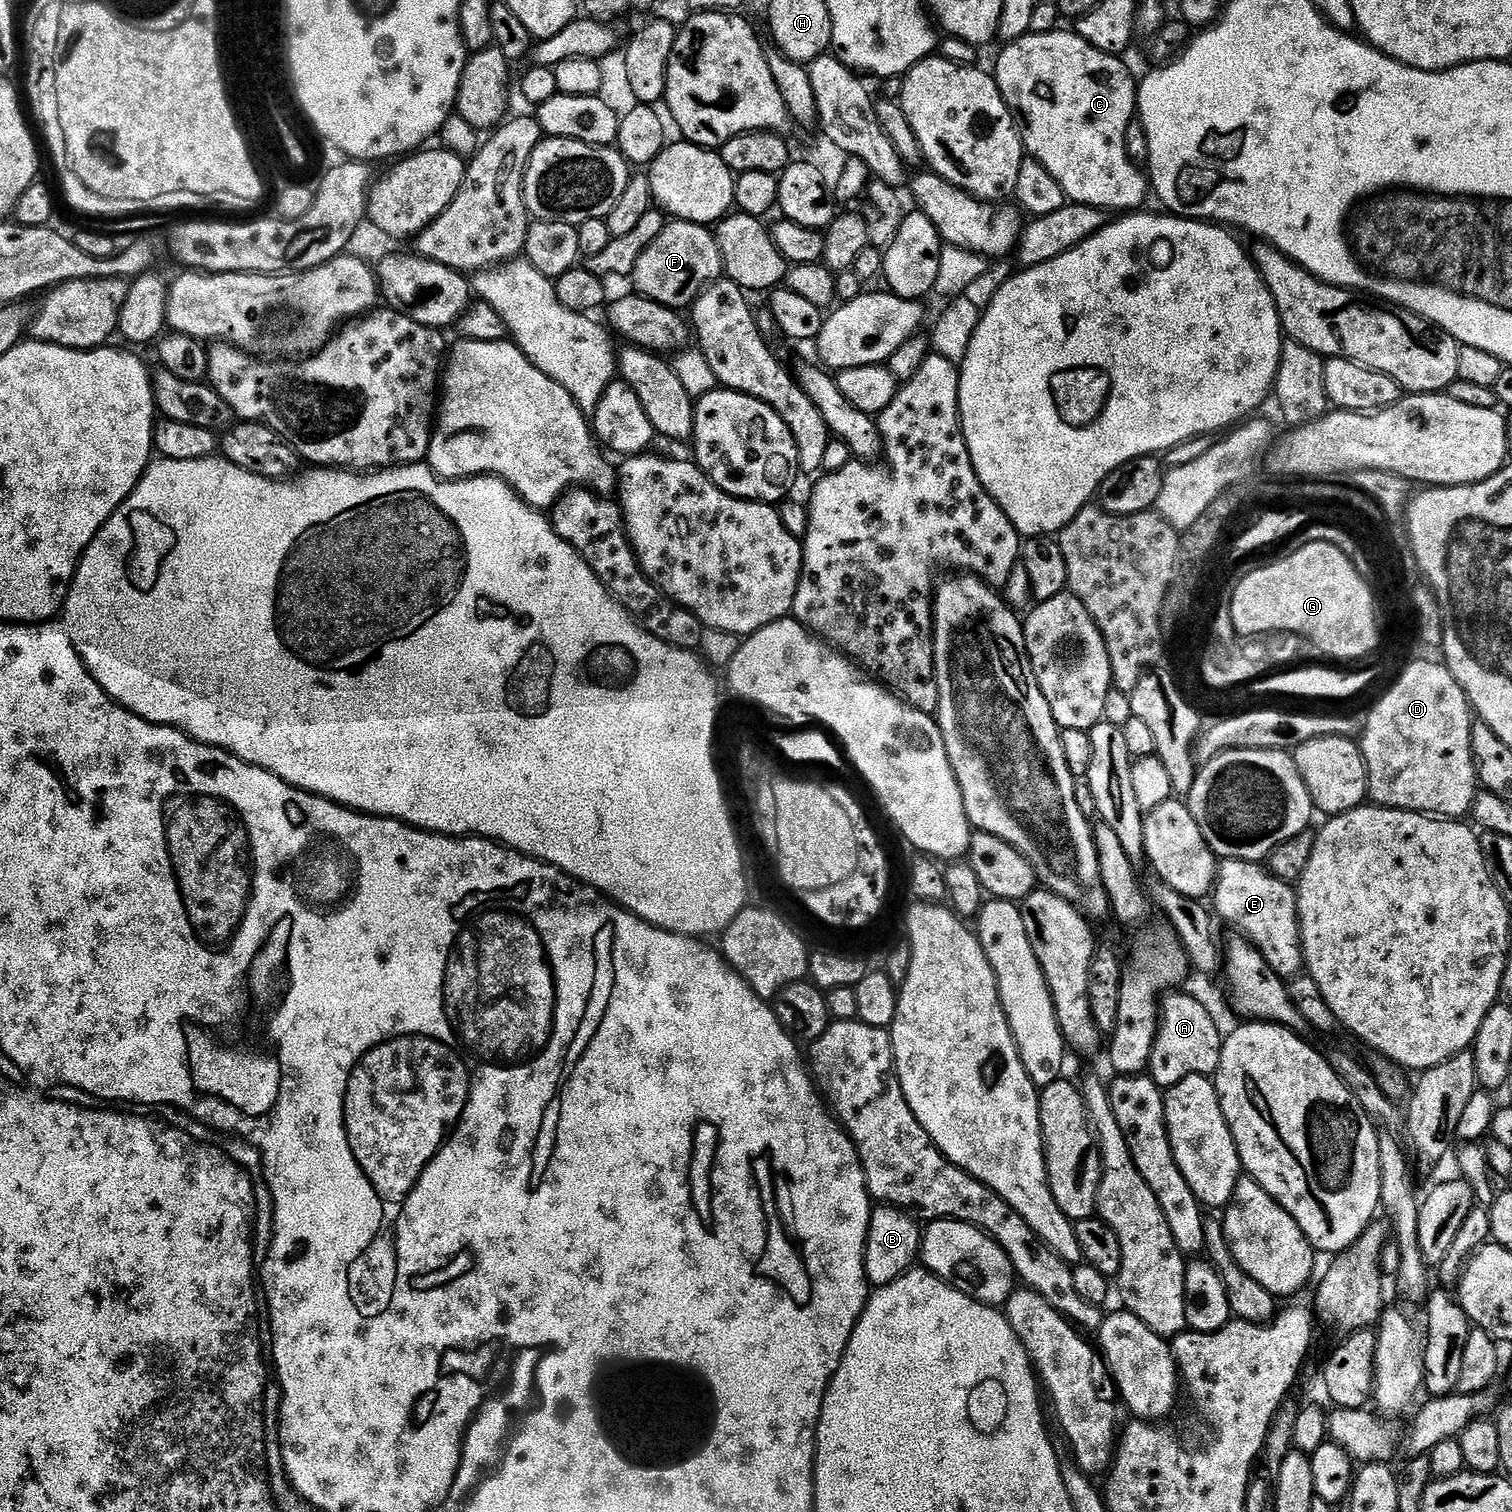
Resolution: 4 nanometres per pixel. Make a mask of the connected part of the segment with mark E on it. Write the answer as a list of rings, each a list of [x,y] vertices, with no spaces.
[[[1221,859],[1216,869],[1215,896],[1215,915],[1233,924],[1237,933],[1251,940],[1253,948],[1263,954],[1278,975],[1282,978],[1301,975],[1305,967],[1304,945],[1300,943],[1300,915],[1296,913],[1293,885],[1279,880],[1251,860]]]

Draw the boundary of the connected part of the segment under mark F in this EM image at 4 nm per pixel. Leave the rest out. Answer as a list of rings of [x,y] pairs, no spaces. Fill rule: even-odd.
[[[673,219],[665,223],[662,234],[646,246],[638,258],[630,277],[636,283],[635,291],[667,308],[687,309],[698,299],[701,292],[715,280],[721,279],[724,259],[711,227],[689,220]]]

